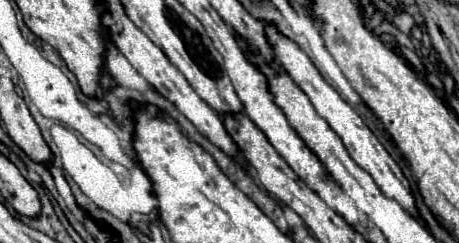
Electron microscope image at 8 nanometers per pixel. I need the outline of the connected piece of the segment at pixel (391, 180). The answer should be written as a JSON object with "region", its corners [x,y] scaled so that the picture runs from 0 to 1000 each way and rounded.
{"region":[[[577,99],[573,115],[582,115],[582,148],[590,148],[590,181],[599,181],[599,247],[608,263],[617,263],[617,280],[625,288],[625,305],[638,321],[638,337],[669,387],[669,403],[678,412],[682,444],[691,453],[691,469],[712,494],[712,510],[734,543],[734,560],[743,568],[743,584],[752,593],[760,642],[795,700],[808,716],[808,733],[817,741],[817,757],[834,782],[834,798],[843,815],[856,815],[865,823],[882,864],[891,864],[913,914],[917,897],[908,889],[904,872],[904,823],[895,807],[895,782],[891,782],[891,749],[882,741],[874,691],[861,675],[861,658],[847,642],[847,626],[830,601],[830,584],[821,576],[821,560],[795,519],[795,502],[786,494],[786,477],[734,387],[730,362],[721,362],[704,313],[695,305],[695,288],[682,272],[682,255],[673,247],[673,230],[638,173],[630,165],[621,140],[608,132],[608,115],[599,99]]]}

